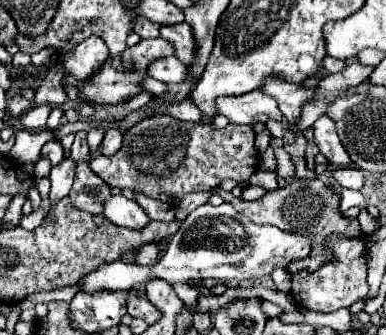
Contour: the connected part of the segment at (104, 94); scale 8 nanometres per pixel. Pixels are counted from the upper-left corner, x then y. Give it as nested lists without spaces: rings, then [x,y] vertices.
[[[156,37],[156,39],[142,39],[140,43],[136,43],[134,47],[126,47],[124,53],[122,53],[122,67],[124,71],[116,71],[112,67],[112,57],[108,57],[98,69],[96,73],[92,73],[86,81],[80,81],[76,79],[74,75],[64,75],[64,81],[66,85],[74,87],[78,91],[78,99],[86,99],[90,101],[92,105],[108,105],[108,107],[114,107],[114,105],[120,105],[124,101],[128,101],[130,97],[136,97],[140,93],[144,93],[144,85],[142,85],[142,79],[148,75],[148,67],[150,63],[154,63],[156,59],[162,59],[162,57],[170,57],[174,55],[174,45],[162,37]]]

